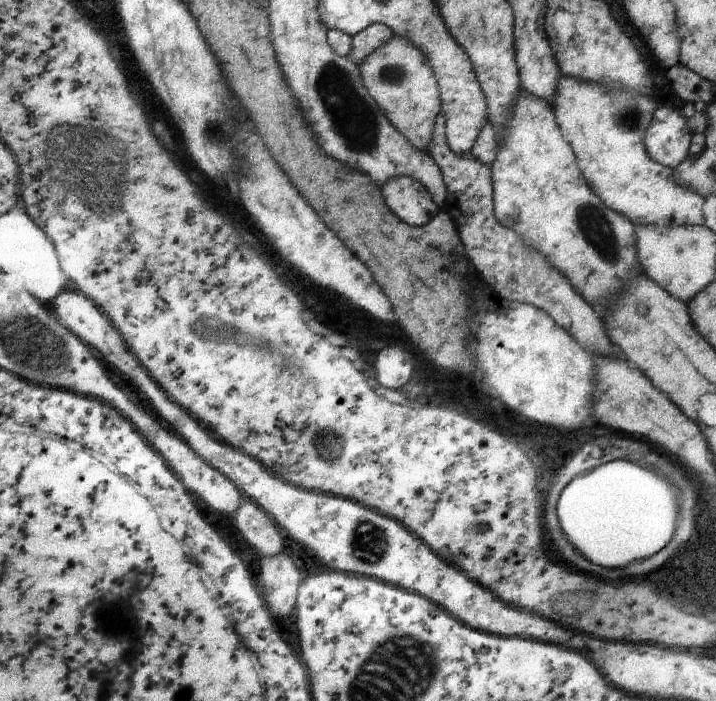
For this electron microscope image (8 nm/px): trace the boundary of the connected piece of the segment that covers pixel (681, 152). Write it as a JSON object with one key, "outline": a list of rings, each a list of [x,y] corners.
{"outline":[[[659,105],[642,141],[650,158],[673,170],[689,156],[693,135],[681,113]]]}

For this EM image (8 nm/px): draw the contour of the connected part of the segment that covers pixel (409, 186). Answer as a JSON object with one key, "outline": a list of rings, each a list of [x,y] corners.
{"outline":[[[410,176],[390,178],[380,188],[386,207],[409,226],[425,226],[440,212],[426,188]]]}

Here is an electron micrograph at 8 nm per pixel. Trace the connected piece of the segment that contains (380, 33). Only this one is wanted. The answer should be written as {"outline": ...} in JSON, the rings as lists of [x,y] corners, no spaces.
{"outline":[[[372,24],[363,32],[352,37],[352,50],[348,54],[348,59],[356,66],[360,67],[362,60],[372,54],[376,48],[386,44],[392,38],[392,30],[384,24]]]}

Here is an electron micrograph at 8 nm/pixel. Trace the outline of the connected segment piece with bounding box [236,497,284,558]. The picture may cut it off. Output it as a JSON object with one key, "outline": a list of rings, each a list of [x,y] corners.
{"outline":[[[243,498],[242,506],[236,512],[236,526],[242,536],[260,552],[260,556],[273,557],[282,552],[282,538],[275,522],[260,507]]]}

